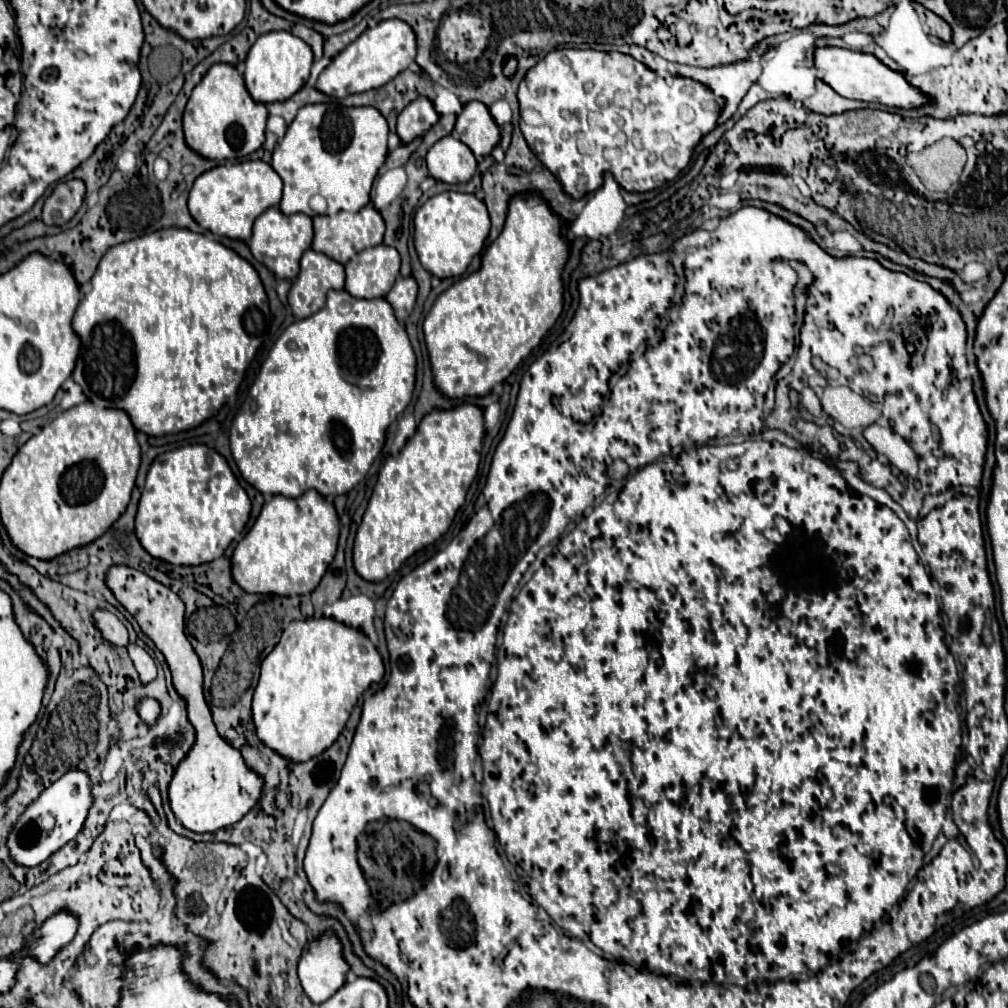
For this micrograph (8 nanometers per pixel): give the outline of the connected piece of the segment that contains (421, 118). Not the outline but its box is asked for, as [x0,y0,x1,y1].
[398,98,438,144]

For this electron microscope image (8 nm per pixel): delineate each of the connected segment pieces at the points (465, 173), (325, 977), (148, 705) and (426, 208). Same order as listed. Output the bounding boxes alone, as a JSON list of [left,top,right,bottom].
[[426,134,476,184],[298,948,348,1006],[136,698,160,724],[414,192,490,278]]

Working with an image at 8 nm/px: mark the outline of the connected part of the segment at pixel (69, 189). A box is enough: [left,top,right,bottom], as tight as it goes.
[42,180,84,226]

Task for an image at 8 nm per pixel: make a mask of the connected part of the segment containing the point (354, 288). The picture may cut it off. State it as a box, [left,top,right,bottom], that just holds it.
[344,246,400,298]

